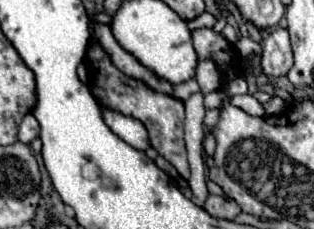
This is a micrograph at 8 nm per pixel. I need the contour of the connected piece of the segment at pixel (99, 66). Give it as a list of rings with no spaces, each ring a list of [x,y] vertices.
[[[91,40],[89,48],[87,48],[85,66],[87,66],[87,72],[89,72],[89,88],[91,88],[91,94],[95,96],[95,100],[101,106],[113,108],[113,110],[117,110],[117,112],[121,112],[125,116],[133,116],[133,118],[141,120],[145,124],[145,128],[149,130],[151,146],[163,158],[167,158],[183,178],[189,178],[187,150],[185,150],[185,142],[183,142],[183,120],[185,120],[183,102],[173,98],[173,96],[159,94],[159,92],[151,90],[141,80],[125,76],[121,70],[117,70],[113,66],[113,62],[109,60],[109,56],[105,54],[105,50],[101,48],[101,44],[97,40]]]

